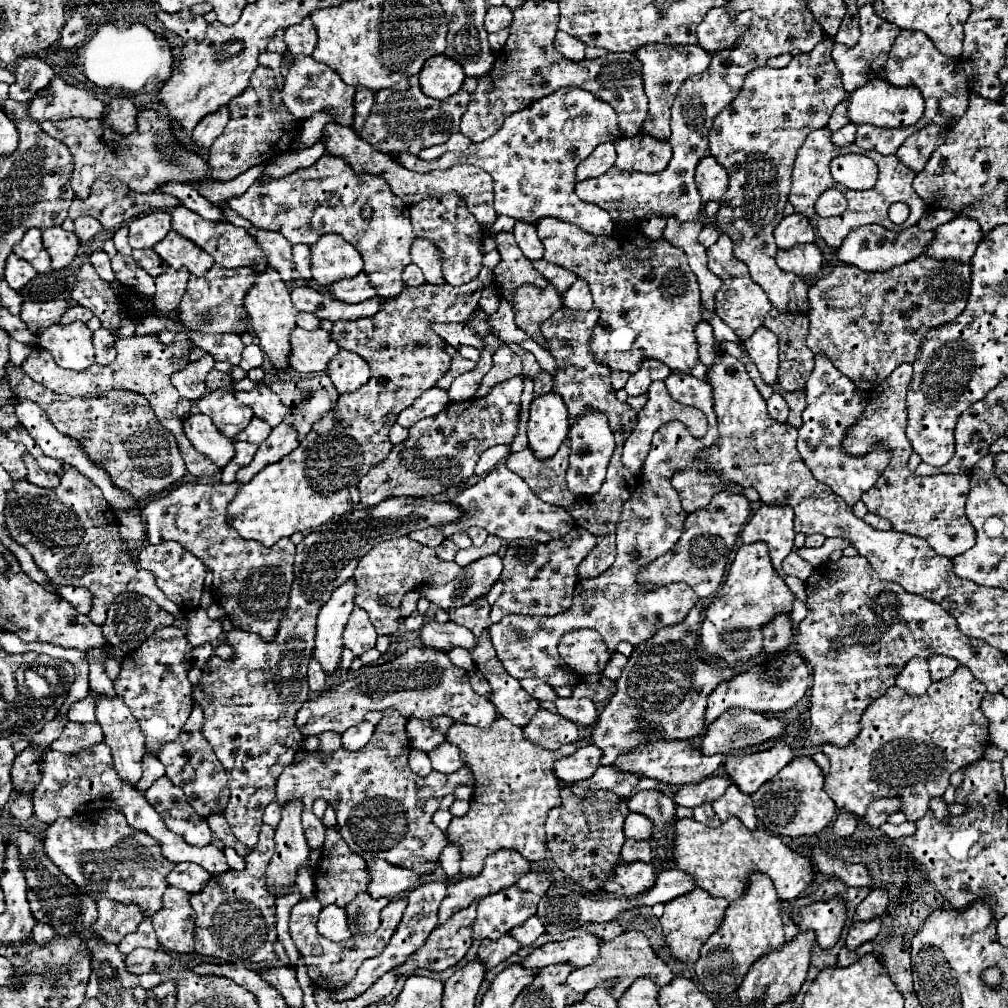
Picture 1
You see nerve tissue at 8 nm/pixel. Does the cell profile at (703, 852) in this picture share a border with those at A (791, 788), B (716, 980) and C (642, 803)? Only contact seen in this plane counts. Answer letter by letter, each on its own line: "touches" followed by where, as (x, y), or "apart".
A: touches (770, 832)
B: touches (748, 885)
C: touches (672, 841)

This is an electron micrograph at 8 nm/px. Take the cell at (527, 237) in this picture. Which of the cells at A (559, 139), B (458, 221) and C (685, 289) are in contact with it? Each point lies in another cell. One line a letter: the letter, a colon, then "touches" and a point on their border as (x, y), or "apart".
A: touches (526, 222)
B: apart
C: touches (540, 240)

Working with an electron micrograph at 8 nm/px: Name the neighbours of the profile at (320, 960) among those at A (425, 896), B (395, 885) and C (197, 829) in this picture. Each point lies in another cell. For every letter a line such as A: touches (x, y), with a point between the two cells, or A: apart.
A: touches (381, 952)
B: touches (397, 897)
C: apart

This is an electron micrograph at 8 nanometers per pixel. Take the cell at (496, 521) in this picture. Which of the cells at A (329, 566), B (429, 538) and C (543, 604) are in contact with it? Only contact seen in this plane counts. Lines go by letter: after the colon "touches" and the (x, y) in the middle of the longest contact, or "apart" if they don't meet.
A: touches (458, 517)
B: touches (441, 532)
C: touches (528, 538)

